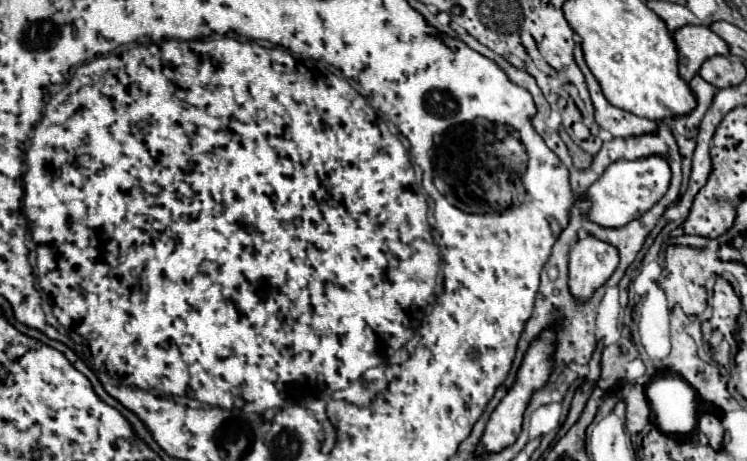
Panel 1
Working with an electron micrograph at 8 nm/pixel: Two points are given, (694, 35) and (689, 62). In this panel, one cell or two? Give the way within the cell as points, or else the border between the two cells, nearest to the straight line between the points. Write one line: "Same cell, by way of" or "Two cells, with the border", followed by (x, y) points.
Same cell, by way of (698, 49)

